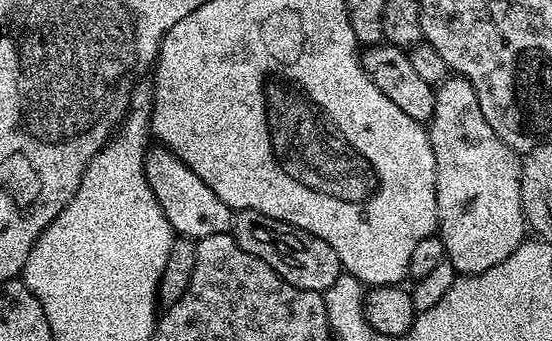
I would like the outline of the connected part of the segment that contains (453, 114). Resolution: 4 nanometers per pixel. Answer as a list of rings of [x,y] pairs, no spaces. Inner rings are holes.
[[[450,75],[436,86],[437,102],[435,103],[435,111],[433,118],[427,122],[427,132],[429,134],[429,142],[433,148],[435,155],[435,199],[437,200],[437,229],[441,242],[445,244],[445,256],[448,264],[453,264],[458,274],[468,275],[471,273],[482,273],[491,267],[495,267],[499,263],[503,263],[503,259],[507,259],[512,253],[521,246],[522,241],[527,237],[527,226],[525,223],[525,212],[521,206],[521,162],[518,150],[510,147],[507,143],[503,143],[503,139],[499,139],[499,135],[495,135],[495,131],[491,127],[491,123],[487,123],[487,119],[483,115],[483,107],[479,107],[479,99],[475,95],[475,87],[471,87],[471,83],[466,77],[458,77]]]

